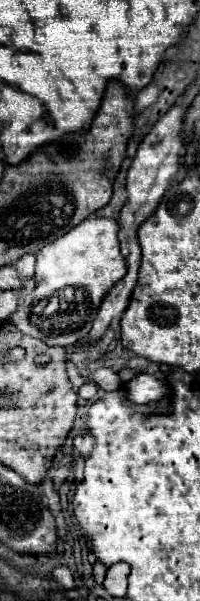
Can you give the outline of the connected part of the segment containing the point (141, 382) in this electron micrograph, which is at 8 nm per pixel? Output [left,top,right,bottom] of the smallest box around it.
[124,373,170,405]

